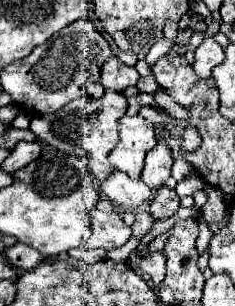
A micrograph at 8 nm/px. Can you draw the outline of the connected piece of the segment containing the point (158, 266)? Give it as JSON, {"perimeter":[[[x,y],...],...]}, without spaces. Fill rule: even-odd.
{"perimeter":[[[162,251],[150,253],[148,257],[142,259],[140,269],[152,277],[154,285],[158,285],[158,281],[162,281],[164,275],[166,275],[166,257],[164,257],[164,253]]]}

